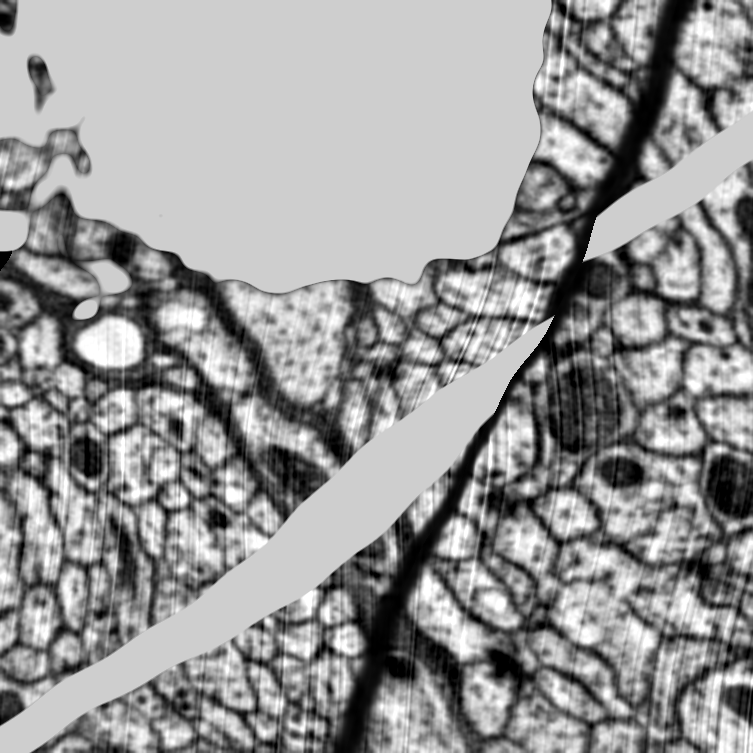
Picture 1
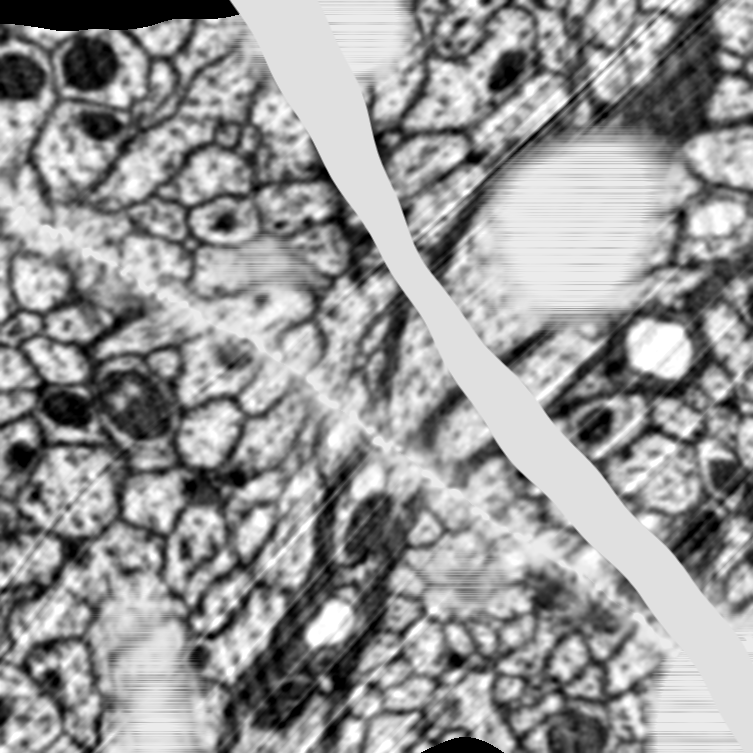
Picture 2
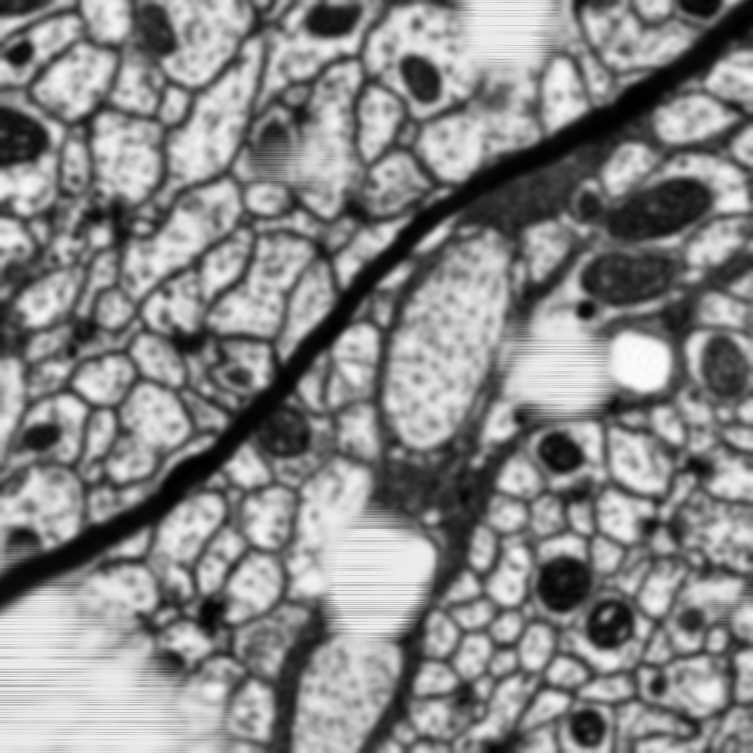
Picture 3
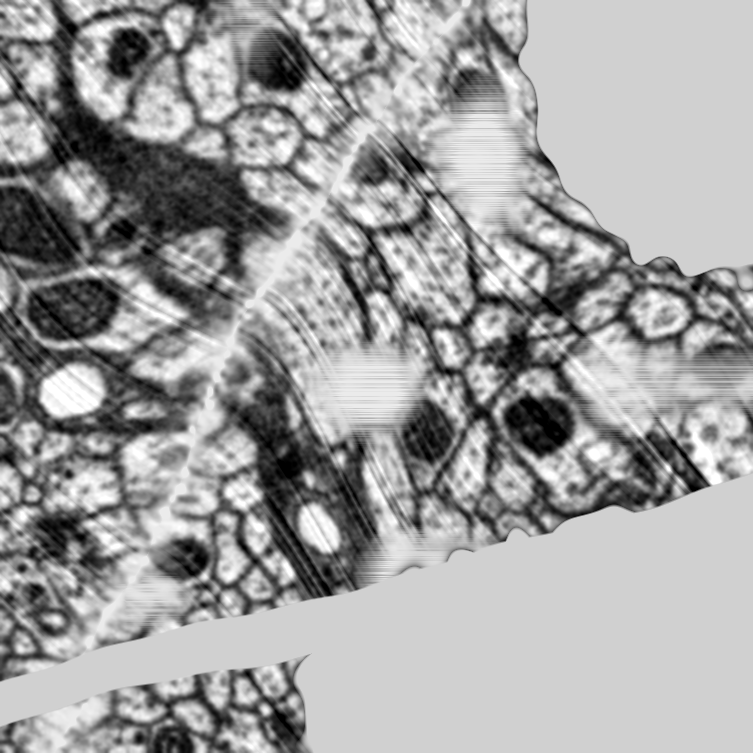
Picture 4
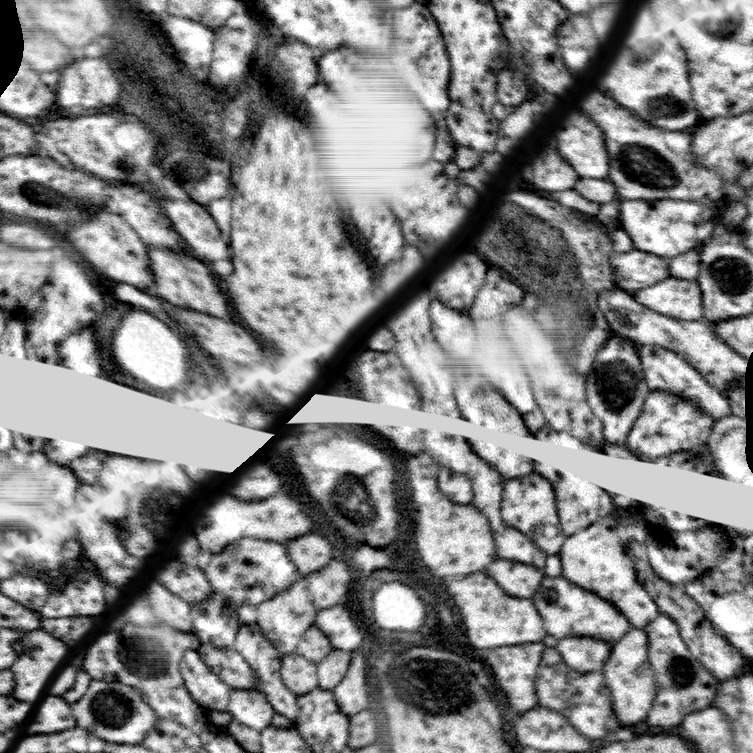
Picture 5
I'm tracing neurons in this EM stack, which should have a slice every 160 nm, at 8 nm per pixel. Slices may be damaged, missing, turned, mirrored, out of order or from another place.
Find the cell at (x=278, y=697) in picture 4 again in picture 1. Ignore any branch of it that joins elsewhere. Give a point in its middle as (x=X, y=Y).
(x=333, y=686)

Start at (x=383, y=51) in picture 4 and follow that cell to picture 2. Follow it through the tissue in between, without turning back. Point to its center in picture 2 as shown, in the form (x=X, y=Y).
(x=458, y=93)

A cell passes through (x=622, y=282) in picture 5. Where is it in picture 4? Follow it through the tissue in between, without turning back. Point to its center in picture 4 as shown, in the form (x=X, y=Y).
(x=599, y=305)

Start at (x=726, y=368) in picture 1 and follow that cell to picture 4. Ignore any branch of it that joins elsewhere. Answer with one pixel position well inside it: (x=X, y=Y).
(x=660, y=316)

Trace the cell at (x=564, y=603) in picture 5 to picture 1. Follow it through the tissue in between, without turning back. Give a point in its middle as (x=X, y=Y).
(x=554, y=652)

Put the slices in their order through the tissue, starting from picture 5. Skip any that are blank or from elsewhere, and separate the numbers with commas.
5, 2, 1, 3, 4

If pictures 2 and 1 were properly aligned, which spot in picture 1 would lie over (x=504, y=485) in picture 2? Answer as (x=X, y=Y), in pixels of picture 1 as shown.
(x=203, y=431)

